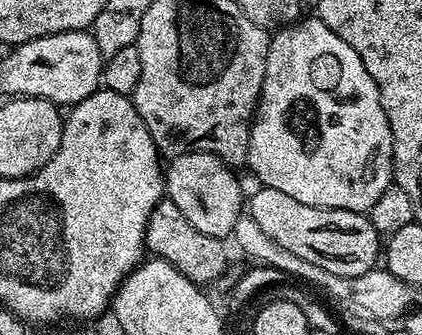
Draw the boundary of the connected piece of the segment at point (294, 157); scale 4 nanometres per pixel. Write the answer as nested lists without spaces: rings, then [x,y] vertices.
[[[307,16],[288,26],[273,31],[270,47],[268,48],[268,60],[264,64],[264,84],[258,97],[258,108],[254,116],[254,122],[250,126],[250,143],[248,144],[248,156],[246,157],[248,170],[251,170],[259,179],[261,185],[268,188],[276,188],[276,192],[284,192],[292,196],[292,200],[300,200],[300,204],[319,206],[325,210],[357,210],[369,212],[372,204],[380,200],[384,188],[392,185],[394,176],[394,153],[392,152],[392,128],[388,124],[388,116],[384,116],[384,104],[380,104],[380,92],[376,88],[376,80],[368,76],[368,68],[364,68],[364,60],[356,56],[356,48],[344,44],[328,24],[324,24],[317,16]]]

